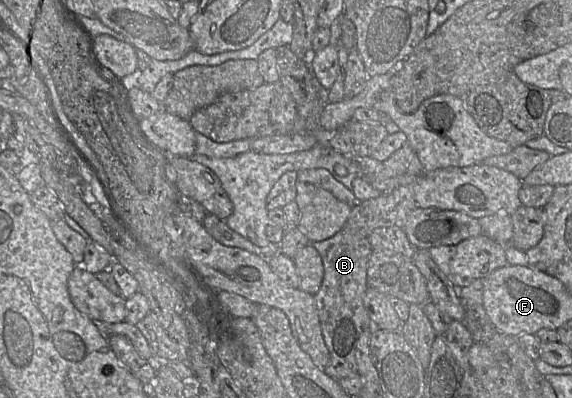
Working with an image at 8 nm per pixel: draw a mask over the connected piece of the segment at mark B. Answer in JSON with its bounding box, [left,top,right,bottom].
[310,184,416,381]

